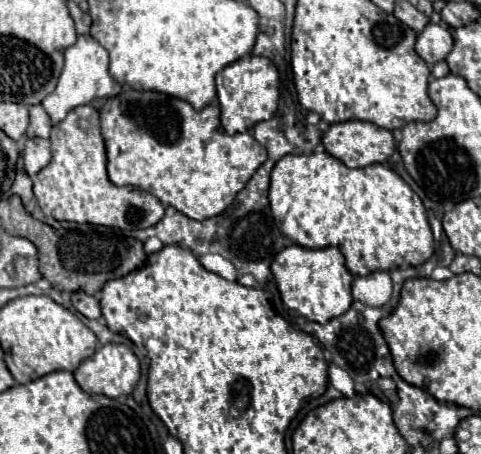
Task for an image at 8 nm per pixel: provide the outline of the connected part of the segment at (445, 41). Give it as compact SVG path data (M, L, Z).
M429 23L419 35L417 35L417 45L415 51L425 59L425 63L429 67L433 67L435 63L443 61L453 49L453 35L449 29L441 27L441 25L433 25Z

